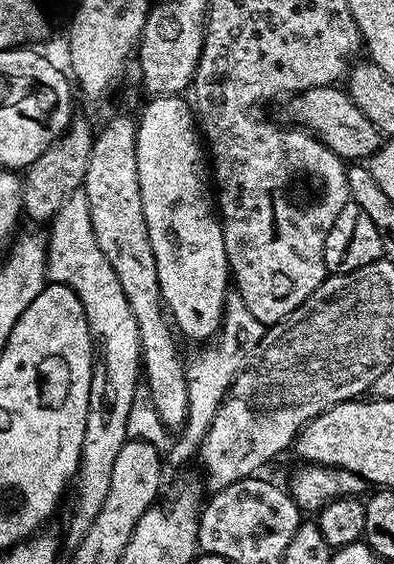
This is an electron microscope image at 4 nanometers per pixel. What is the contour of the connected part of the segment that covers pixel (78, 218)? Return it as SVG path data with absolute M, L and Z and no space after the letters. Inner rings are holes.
M78 190L76 192L73 192L72 194L70 194L67 197L67 199L65 199L65 201L63 202L63 206L60 208L60 210L58 210L57 213L55 213L55 215L53 215L52 221L48 225L48 228L49 228L49 232L47 231L47 276L48 276L48 279L50 281L53 281L53 282L56 282L59 284L65 284L71 290L75 290L75 294L79 298L79 302L81 303L81 305L83 306L83 310L87 314L87 322L89 323L89 332L93 336L93 346L95 349L95 359L93 362L93 381L91 382L91 390L89 391L89 409L87 410L87 422L85 423L85 433L83 434L83 446L81 447L81 466L80 466L80 468L78 468L77 475L75 477L75 488L76 488L76 484L77 484L77 513L75 513L74 516L71 517L69 520L69 540L71 542L70 545L76 546L76 545L80 544L81 539L83 539L85 537L86 530L89 529L89 527L91 526L91 522L99 514L99 510L101 509L101 507L103 506L103 502L107 498L107 490L111 486L111 470L115 470L115 458L119 458L119 450L123 450L123 446L125 445L125 442L127 439L127 418L131 414L131 406L133 405L134 400L138 399L138 396L139 396L139 392L137 392L137 380L138 380L138 384L139 384L139 379L142 377L142 374L143 374L143 365L141 362L141 343L139 342L139 326L135 322L135 314L131 314L131 306L129 305L129 302L127 300L127 294L125 294L123 292L123 286L121 286L119 284L119 278L117 277L115 270L111 266L111 262L109 262L107 260L107 258L103 254L103 250L99 246L99 242L97 241L97 238L95 236L95 230L91 226L91 206L89 205L89 202L88 202L87 198L85 197L84 191Z

